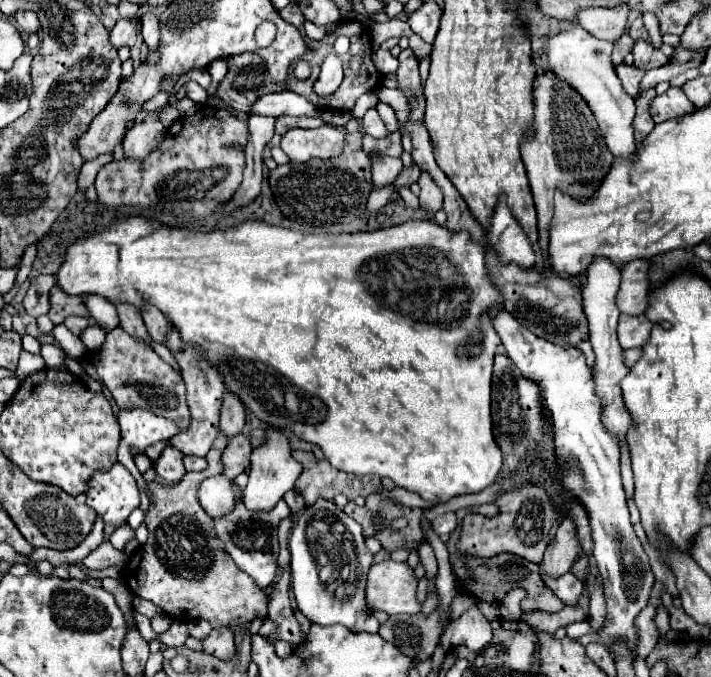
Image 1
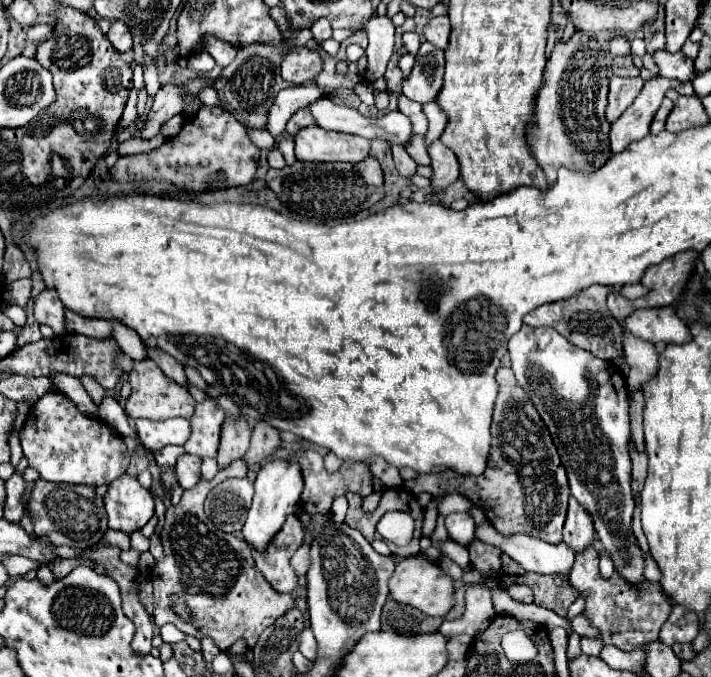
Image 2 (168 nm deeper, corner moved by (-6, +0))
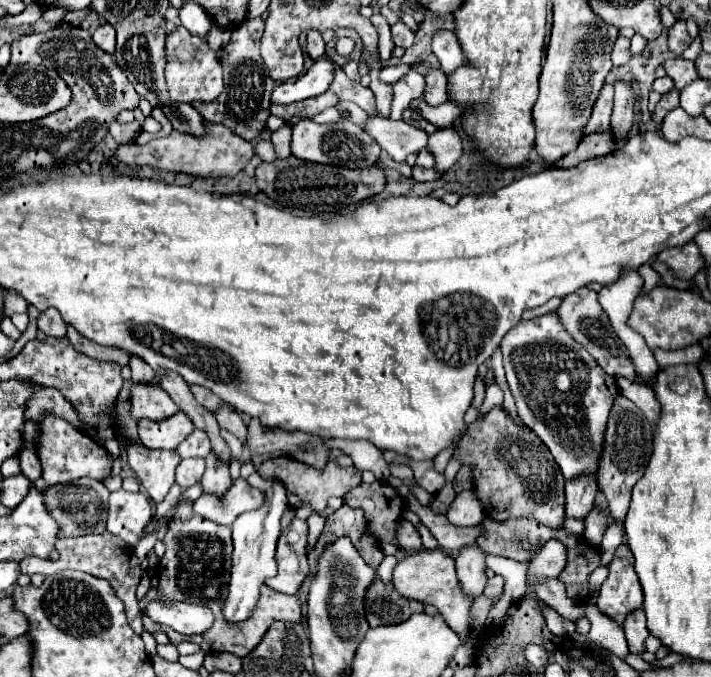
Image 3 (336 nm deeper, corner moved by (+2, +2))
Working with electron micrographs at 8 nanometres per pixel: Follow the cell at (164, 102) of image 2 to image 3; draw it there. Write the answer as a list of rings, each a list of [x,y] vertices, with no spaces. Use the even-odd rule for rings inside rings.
[[[175,27],[173,31],[167,33],[165,53],[167,53],[165,79],[167,79],[169,95],[173,101],[209,103],[219,97],[219,93],[223,91],[223,69],[221,69],[217,53],[207,45],[203,37],[191,35],[185,27]]]

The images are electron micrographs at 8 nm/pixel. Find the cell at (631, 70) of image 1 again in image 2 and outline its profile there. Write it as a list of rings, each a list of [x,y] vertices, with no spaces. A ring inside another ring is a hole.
[[[619,75],[609,77],[609,105],[605,113],[609,123],[619,119],[619,115],[635,101],[641,87],[643,87],[641,77],[619,77]]]

